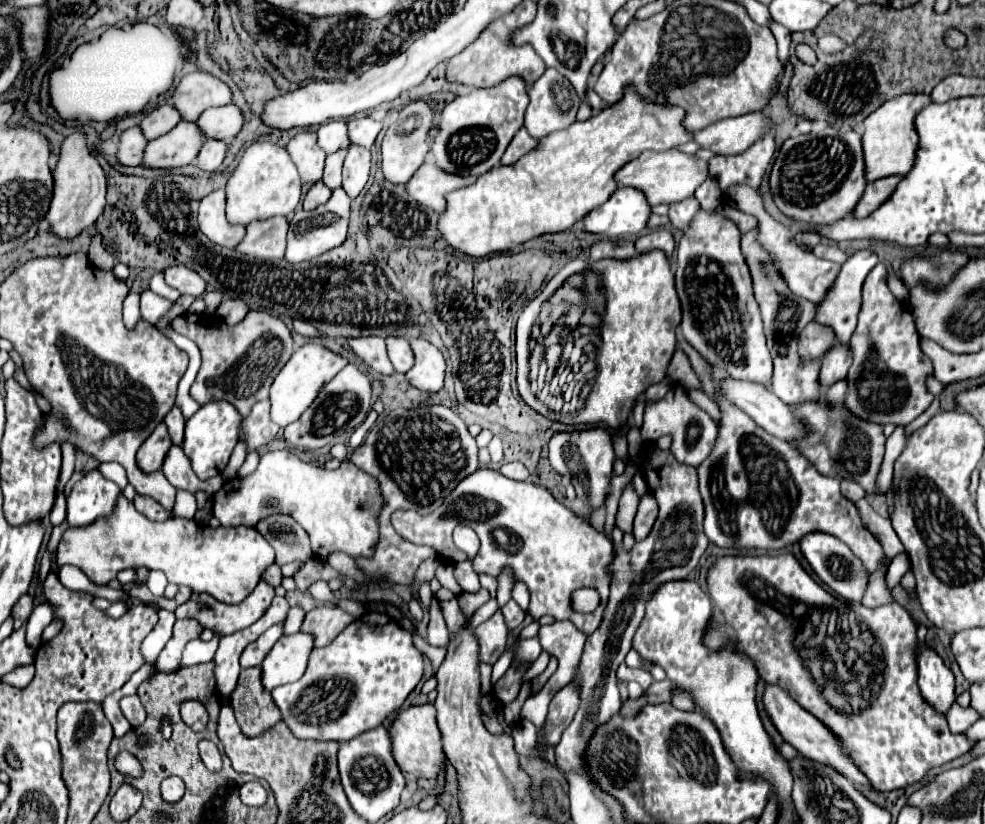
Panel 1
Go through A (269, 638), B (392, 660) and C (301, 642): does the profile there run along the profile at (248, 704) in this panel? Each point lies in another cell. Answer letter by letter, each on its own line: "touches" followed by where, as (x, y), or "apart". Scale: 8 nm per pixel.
A: touches (250, 667)
B: touches (275, 705)
C: touches (261, 683)

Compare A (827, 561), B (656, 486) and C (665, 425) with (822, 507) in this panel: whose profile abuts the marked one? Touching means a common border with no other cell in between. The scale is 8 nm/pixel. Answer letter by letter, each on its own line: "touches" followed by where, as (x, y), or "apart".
A: touches (841, 542)
B: touches (703, 506)
C: touches (712, 446)

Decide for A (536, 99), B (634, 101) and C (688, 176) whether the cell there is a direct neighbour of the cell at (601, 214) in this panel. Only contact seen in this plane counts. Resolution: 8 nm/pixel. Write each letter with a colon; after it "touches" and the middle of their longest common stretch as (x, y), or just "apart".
A: apart
B: touches (599, 205)
C: touches (637, 190)

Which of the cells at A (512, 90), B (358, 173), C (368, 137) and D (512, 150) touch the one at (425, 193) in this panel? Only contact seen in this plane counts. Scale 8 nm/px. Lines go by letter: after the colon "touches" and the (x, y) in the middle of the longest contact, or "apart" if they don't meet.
A: touches (448, 171)
B: apart
C: apart
D: apart

